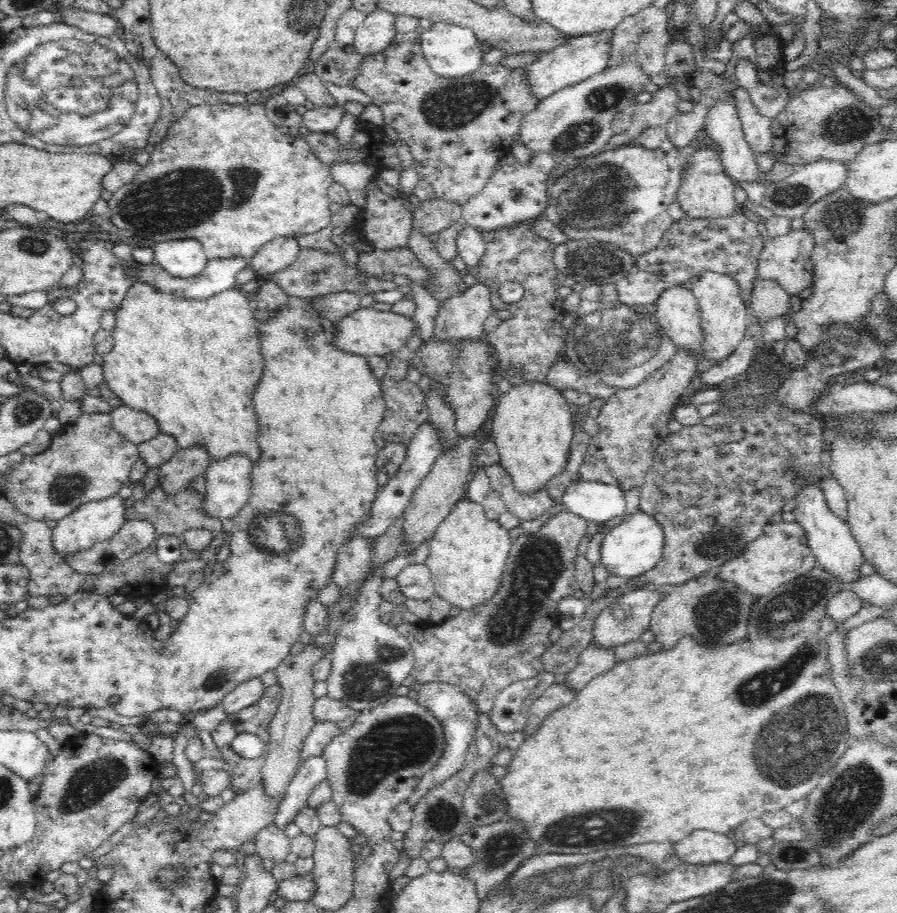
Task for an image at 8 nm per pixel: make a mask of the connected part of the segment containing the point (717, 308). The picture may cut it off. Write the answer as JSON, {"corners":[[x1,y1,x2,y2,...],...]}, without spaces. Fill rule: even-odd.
{"corners":[[713,271,701,272,698,276,698,281,693,283,691,291,700,307,701,325,706,337,704,349,708,350,706,360,713,361,717,365,735,352,746,338,749,328,746,324,747,304,734,277]]}

